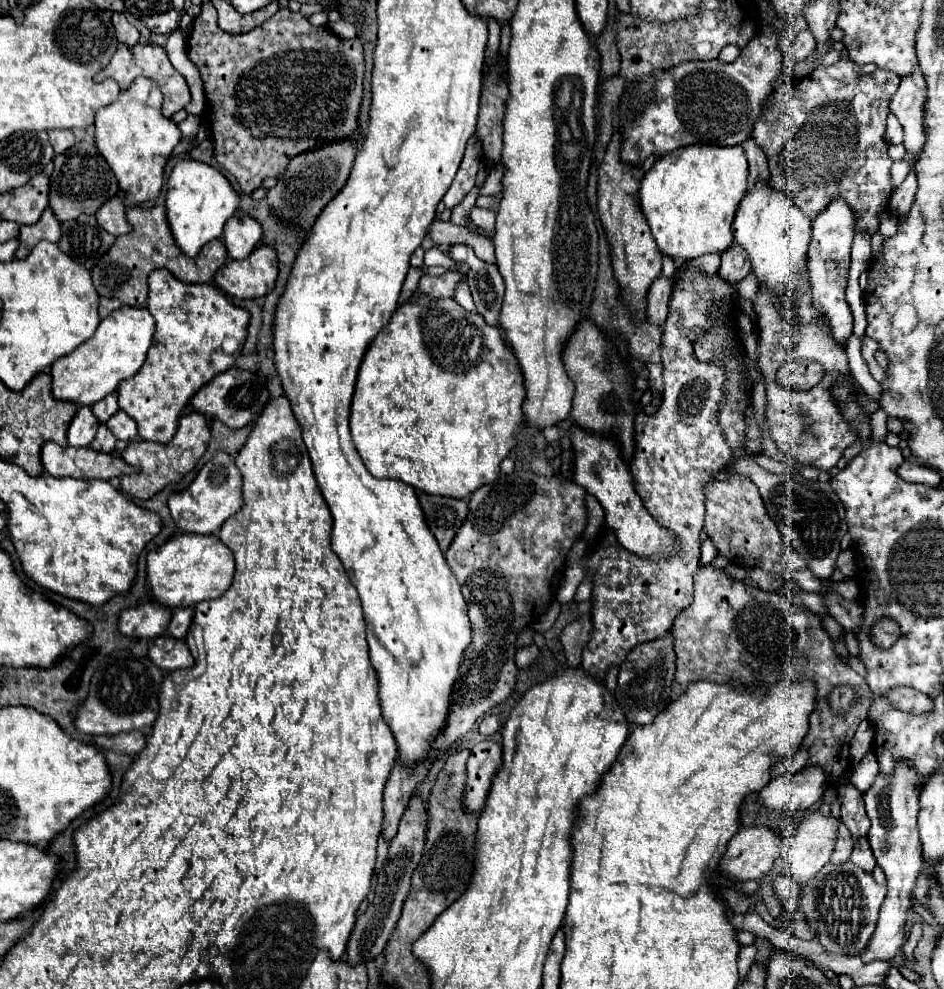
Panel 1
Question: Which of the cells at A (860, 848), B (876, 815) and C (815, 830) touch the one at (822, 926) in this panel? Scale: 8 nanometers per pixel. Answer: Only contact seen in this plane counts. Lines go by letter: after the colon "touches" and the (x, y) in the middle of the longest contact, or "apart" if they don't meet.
A: touches (859, 866)
B: touches (877, 920)
C: touches (815, 874)

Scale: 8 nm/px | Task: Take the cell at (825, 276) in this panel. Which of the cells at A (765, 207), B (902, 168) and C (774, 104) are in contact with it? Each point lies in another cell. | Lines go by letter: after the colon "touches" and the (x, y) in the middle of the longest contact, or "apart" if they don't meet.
A: touches (808, 247)
B: apart
C: touches (847, 205)

